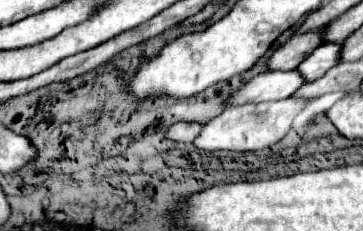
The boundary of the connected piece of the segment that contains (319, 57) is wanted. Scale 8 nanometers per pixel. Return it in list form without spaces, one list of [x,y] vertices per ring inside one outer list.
[[[324,44],[314,48],[314,52],[310,52],[300,64],[298,64],[298,72],[304,78],[304,82],[314,82],[318,78],[322,78],[332,66],[338,64],[338,44]]]

